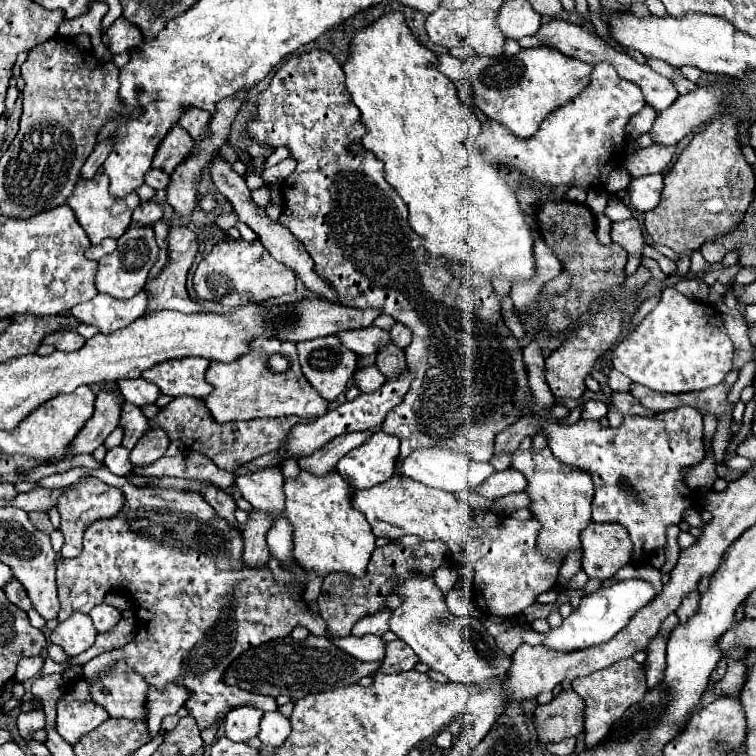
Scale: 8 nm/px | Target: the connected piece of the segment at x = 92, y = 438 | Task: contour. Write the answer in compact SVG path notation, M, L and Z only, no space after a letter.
M99 393L95 399L95 411L91 419L81 427L81 431L71 441L65 455L89 455L93 453L117 427L119 421L119 403L123 401L121 393Z

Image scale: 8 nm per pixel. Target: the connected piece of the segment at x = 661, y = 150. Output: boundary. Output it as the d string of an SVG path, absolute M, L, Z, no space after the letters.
M651 145L647 149L637 151L633 157L627 159L625 167L631 173L631 177L641 177L641 175L651 175L651 173L661 173L669 167L671 159L675 155L675 147L669 145Z

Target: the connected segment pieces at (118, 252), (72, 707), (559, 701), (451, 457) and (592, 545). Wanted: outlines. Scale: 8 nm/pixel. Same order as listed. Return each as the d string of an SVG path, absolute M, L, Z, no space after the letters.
M129 227L119 239L117 239L117 249L101 257L97 261L97 275L95 275L95 287L99 293L107 293L115 299L131 299L139 291L143 291L145 281L149 277L149 269L157 263L159 259L159 245L155 241L155 233L151 227Z
M85 679L75 681L71 691L57 705L57 733L71 745L107 719L109 713L93 705Z
M561 691L547 705L539 705L533 715L533 725L539 743L555 743L565 737L577 737L583 731L581 699L577 693Z
M423 447L423 449L415 449L409 457L399 459L395 463L395 473L405 475L409 479L415 479L419 483L425 483L429 487L435 489L443 489L443 491L463 491L463 489L473 489L477 485L481 485L495 469L489 463L479 463L473 461L471 457L467 457L465 453L453 451L453 449L441 449L441 447Z
M589 523L581 533L581 567L591 579L611 579L631 561L633 543L619 523Z

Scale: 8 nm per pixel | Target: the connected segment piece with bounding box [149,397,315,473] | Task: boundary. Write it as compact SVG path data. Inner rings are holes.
M175 397L169 405L159 409L159 413L149 419L151 429L163 429L169 437L169 441L183 441L187 451L197 451L205 457L209 457L219 469L235 473L241 465L281 449L285 445L289 429L297 423L311 423L315 421L313 417L309 419L299 419L299 417L275 417L275 419L251 419L251 421L231 421L231 423L217 423L209 419L209 411L205 409L201 399L195 397Z

